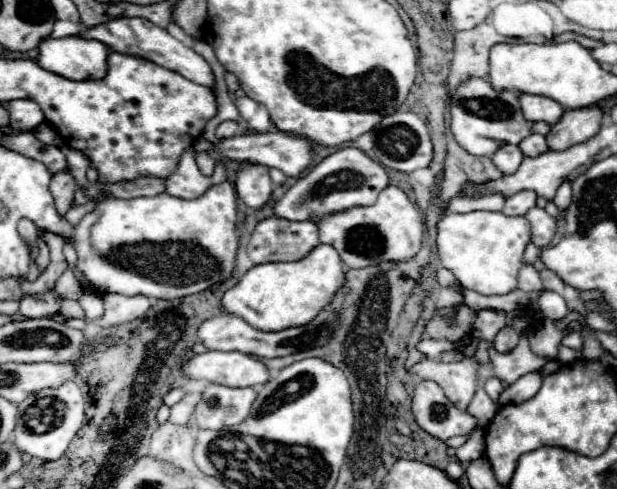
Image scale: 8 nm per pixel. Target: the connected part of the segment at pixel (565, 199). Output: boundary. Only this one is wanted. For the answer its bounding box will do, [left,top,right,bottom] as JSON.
[553,181,571,211]

